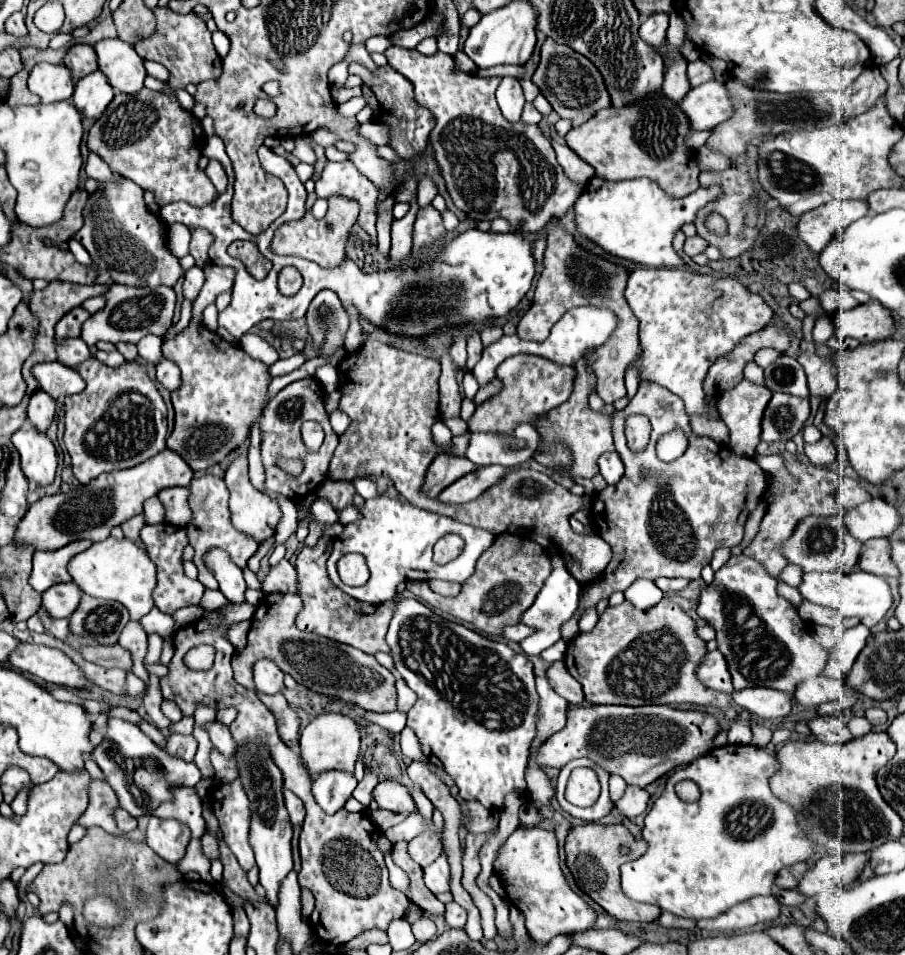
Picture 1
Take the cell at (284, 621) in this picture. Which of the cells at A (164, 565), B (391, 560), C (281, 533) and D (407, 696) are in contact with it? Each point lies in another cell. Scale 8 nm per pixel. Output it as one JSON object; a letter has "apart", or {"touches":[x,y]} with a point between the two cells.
{"A":"apart","B":"apart","C":"apart","D":{"touches":[396,692]}}

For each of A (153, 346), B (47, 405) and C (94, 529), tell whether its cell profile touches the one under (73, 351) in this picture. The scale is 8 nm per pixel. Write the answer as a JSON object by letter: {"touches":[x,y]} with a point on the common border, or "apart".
{"A":"apart","B":"apart","C":"apart"}

